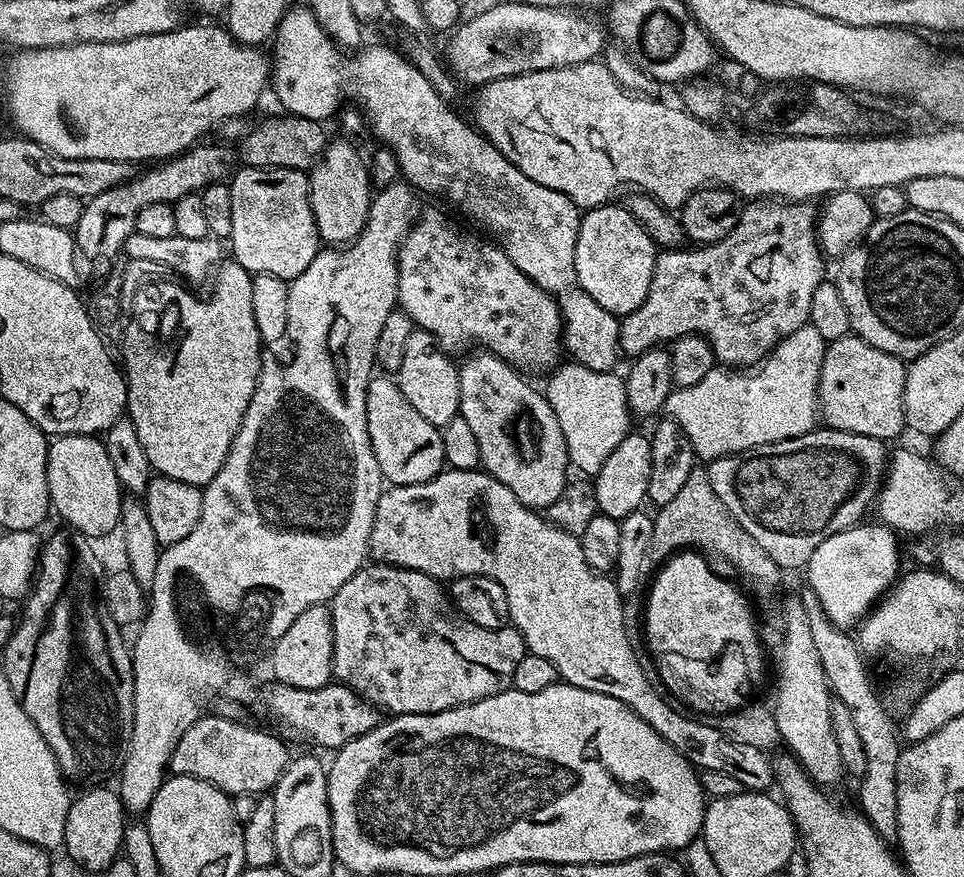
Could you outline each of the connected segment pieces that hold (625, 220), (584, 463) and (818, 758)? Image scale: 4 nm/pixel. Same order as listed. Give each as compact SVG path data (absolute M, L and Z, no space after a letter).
M609 202L600 205L599 208L587 209L580 217L580 229L578 230L578 242L574 250L574 270L578 274L578 282L602 310L610 310L617 318L628 316L650 294L650 282L654 278L654 266L658 255L658 245L647 230L642 227L627 207L616 205L616 202Z
M575 362L567 363L561 363L547 377L549 380L546 397L565 438L569 465L575 471L576 468L580 471L577 473L592 478L602 466L602 462L606 462L606 458L614 454L618 442L628 436L634 417L628 411L628 395L623 375L616 376L615 371L590 370Z
M793 594L784 604L784 640L778 645L780 657L776 660L776 684L779 716L778 734L791 755L814 783L821 786L836 784L845 779L842 754L838 754L838 742L834 739L832 705L834 697L828 686L826 670L818 658L818 646L814 646L806 610L799 595Z

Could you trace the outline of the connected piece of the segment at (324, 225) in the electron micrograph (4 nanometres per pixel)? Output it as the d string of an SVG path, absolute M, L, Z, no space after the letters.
M329 139L308 176L308 197L321 241L328 246L351 244L366 226L373 195L365 157L360 157L359 150L350 141Z

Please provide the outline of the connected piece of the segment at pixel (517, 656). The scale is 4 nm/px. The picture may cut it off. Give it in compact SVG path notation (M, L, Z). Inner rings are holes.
M383 562L365 563L364 567L359 568L342 585L342 590L338 590L338 594L334 594L334 598L330 602L332 625L334 626L333 677L339 683L346 685L350 690L354 690L363 700L368 701L369 704L383 710L385 713L402 716L406 714L434 714L442 710L457 708L463 704L473 704L482 698L490 698L499 692L509 691L512 688L514 670L518 667L518 662L522 662L522 658L526 654L522 634L518 629L511 626L487 628L486 626L478 626L474 622L470 622L465 616L460 615L456 611L451 599L446 595L445 589L443 592L440 588L443 588L441 581L435 580L433 576L422 574L418 570L399 568L393 564L385 564Z

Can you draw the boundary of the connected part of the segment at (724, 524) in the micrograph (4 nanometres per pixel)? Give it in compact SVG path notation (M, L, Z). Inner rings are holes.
M696 466L681 487L679 493L668 504L659 507L653 515L653 533L646 542L645 555L642 557L644 575L650 576L658 572L660 566L668 560L669 556L678 551L699 550L708 552L722 558L731 566L742 572L746 577L756 581L756 588L762 592L764 599L770 599L782 576L783 571L758 545L746 530L726 509L714 488L710 485L707 469Z

